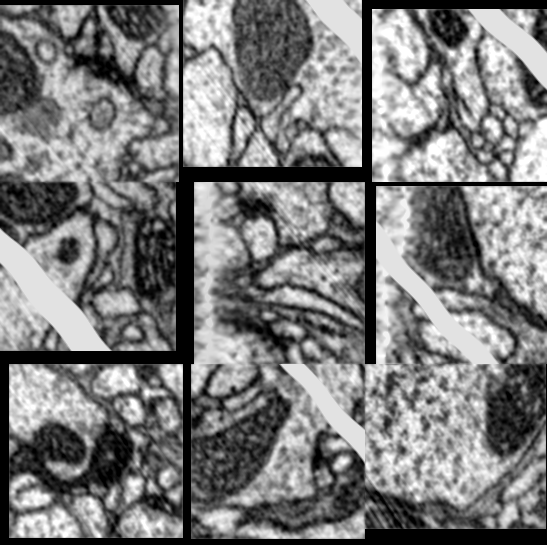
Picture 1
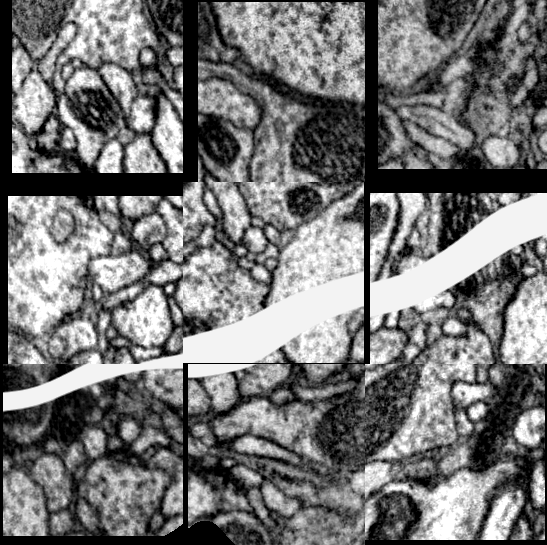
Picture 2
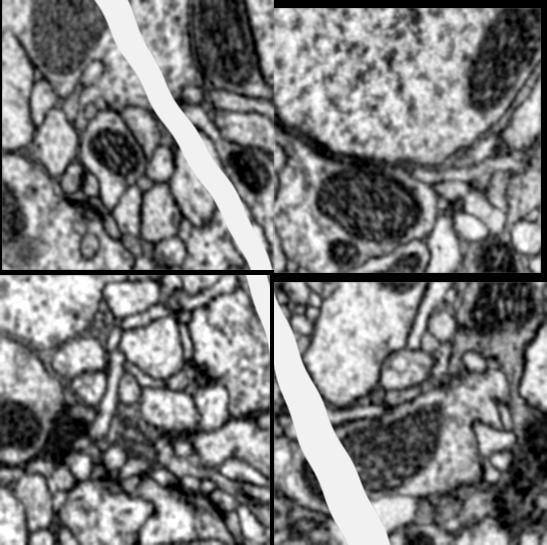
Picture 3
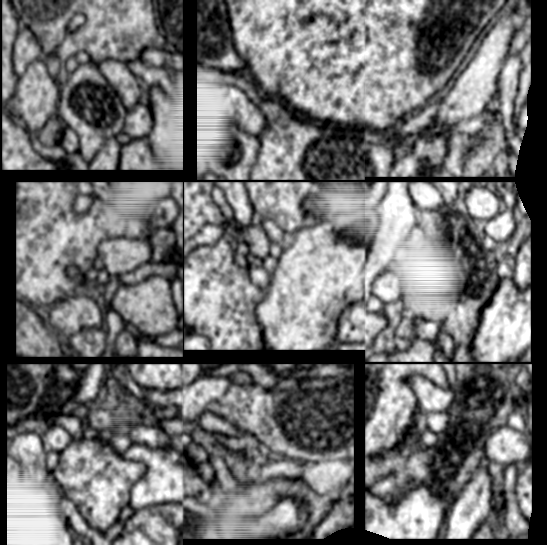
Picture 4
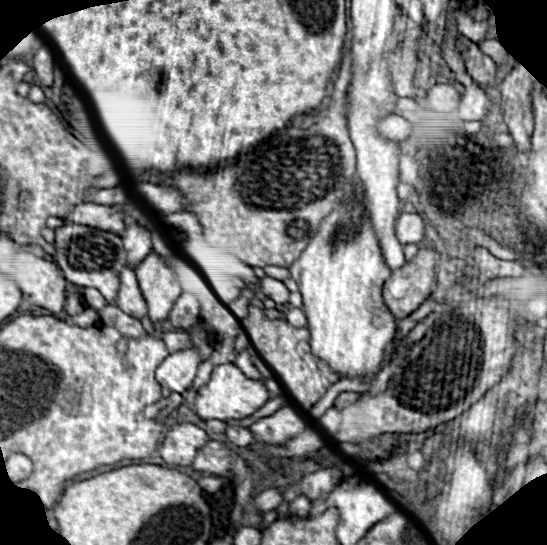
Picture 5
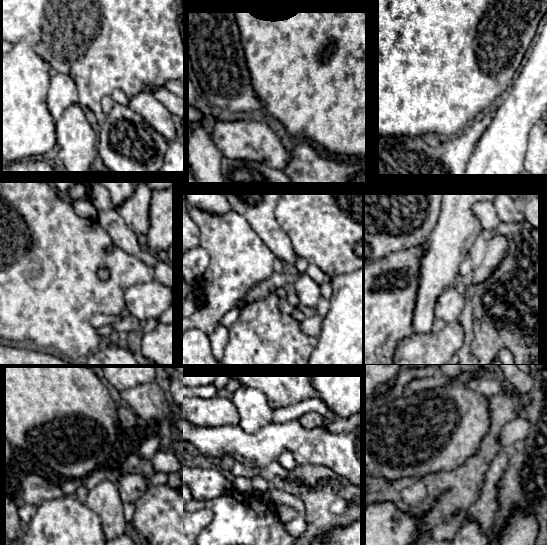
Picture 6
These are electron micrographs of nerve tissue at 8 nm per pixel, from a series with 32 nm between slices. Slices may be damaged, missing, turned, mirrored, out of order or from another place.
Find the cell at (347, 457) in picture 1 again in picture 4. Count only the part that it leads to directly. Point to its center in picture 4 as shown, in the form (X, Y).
(437, 422)

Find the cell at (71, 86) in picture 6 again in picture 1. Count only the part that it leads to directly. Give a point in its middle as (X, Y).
(245, 123)

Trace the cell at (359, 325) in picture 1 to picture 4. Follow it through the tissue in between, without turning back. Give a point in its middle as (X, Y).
(211, 423)

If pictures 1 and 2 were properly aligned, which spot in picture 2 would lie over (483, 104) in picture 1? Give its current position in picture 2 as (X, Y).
(245, 218)

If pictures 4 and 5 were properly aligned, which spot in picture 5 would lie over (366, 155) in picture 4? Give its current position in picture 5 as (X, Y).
(320, 136)

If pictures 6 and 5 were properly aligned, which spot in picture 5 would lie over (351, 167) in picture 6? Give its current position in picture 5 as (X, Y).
(238, 171)

